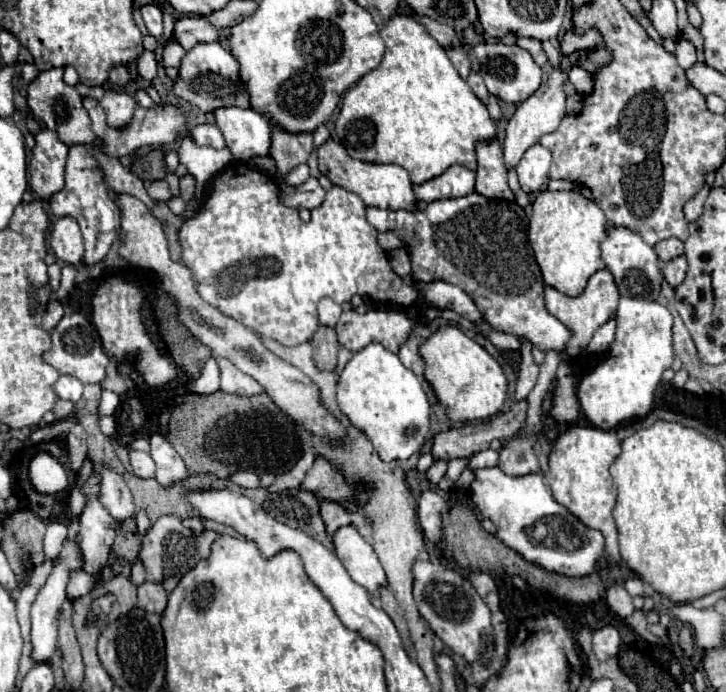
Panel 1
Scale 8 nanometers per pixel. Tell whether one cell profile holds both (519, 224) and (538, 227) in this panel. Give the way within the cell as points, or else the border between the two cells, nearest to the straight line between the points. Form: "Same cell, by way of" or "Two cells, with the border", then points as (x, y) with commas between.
Two cells, with the border (528, 210), (530, 220), (528, 231), (529, 242), (531, 243), (531, 248), (533, 249), (535, 260), (539, 265), (544, 280), (544, 285)

